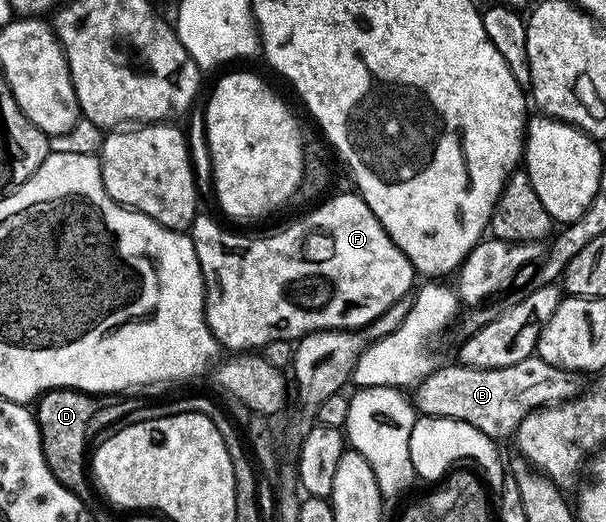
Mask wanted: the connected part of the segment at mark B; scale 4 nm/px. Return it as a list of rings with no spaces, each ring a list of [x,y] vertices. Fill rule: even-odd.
[[[534,354],[523,362],[515,362],[515,366],[502,368],[472,368],[460,362],[439,366],[422,384],[416,385],[415,407],[422,416],[446,416],[467,422],[491,439],[501,442],[504,436],[512,437],[525,418],[537,408],[545,408],[548,404],[560,404],[562,400],[573,400],[580,396],[587,387],[586,377],[580,372],[571,372],[568,368],[541,359]]]

